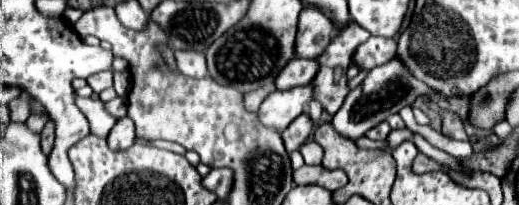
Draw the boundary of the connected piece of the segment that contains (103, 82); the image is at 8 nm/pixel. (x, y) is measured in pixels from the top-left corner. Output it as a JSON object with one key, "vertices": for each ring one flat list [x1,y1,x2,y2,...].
{"vertices":[[102,71,87,79,88,85,97,94,113,86,113,72]]}

